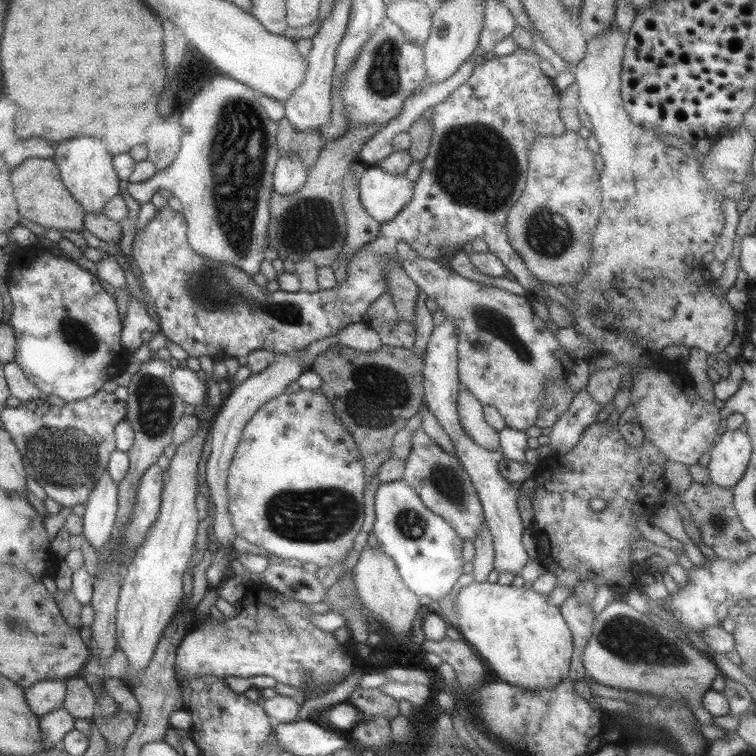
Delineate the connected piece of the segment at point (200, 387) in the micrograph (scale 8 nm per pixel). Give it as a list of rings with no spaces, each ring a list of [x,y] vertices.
[[[188,367],[171,370],[171,384],[184,404],[190,404],[197,412],[205,404],[205,382]]]

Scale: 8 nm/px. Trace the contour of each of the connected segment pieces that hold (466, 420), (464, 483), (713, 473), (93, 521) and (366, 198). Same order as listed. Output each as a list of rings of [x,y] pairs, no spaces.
[[[459,388],[456,398],[457,417],[459,425],[467,433],[467,438],[481,448],[497,451],[499,439],[497,431],[489,426],[484,419],[483,405],[467,391]]]
[[[418,428],[411,435],[411,448],[404,462],[405,470],[401,479],[417,492],[423,506],[447,522],[463,543],[474,542],[480,534],[484,516],[475,487],[458,459],[445,453]]]
[[[726,430],[710,450],[706,466],[711,483],[732,488],[747,468],[751,456],[751,442],[746,431]]]
[[[103,471],[84,504],[81,536],[96,552],[108,542],[110,533],[114,531],[117,485],[111,475]]]
[[[376,165],[367,166],[358,178],[358,198],[365,212],[378,223],[389,222],[409,202],[412,196],[412,184],[404,174],[389,174]]]

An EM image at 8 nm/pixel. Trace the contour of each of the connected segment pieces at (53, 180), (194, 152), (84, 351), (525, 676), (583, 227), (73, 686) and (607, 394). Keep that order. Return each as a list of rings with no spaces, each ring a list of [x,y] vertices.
[[[25,158],[19,166],[10,170],[12,196],[16,200],[18,213],[26,220],[35,222],[45,229],[55,228],[58,231],[83,229],[83,218],[86,212],[75,198],[69,195],[59,177],[59,170],[54,160],[46,158]]]
[[[221,74],[201,88],[181,112],[180,149],[169,166],[155,171],[147,181],[128,182],[127,192],[139,206],[149,202],[158,189],[165,189],[179,200],[187,228],[187,242],[193,252],[207,260],[229,264],[253,276],[267,247],[269,198],[273,192],[272,174],[279,157],[276,147],[276,122],[271,121],[259,104],[259,95],[249,86]]]
[[[35,250],[33,256],[15,260],[7,286],[12,302],[8,324],[15,336],[14,361],[43,395],[53,394],[64,402],[83,400],[99,390],[109,380],[109,376],[117,372],[117,368],[113,368],[113,358],[122,348],[119,340],[121,322],[115,299],[105,292],[95,275],[81,268],[65,254],[53,255],[51,252]]]
[[[487,581],[471,582],[459,590],[453,606],[457,631],[491,668],[497,680],[527,691],[551,689],[559,681],[566,680],[573,654],[572,634],[561,616],[560,606],[551,606],[547,597],[548,594],[538,594],[532,588],[503,586]]]
[[[565,131],[559,136],[545,136],[537,135],[533,141],[531,141],[531,147],[529,147],[529,153],[527,153],[528,167],[526,170],[526,184],[520,198],[515,201],[515,204],[509,208],[505,220],[505,232],[507,242],[513,247],[513,250],[521,257],[521,260],[525,263],[527,270],[537,278],[540,282],[545,282],[548,285],[558,286],[561,284],[568,284],[573,286],[573,283],[577,283],[583,273],[585,273],[585,267],[589,263],[589,257],[591,257],[591,237],[593,237],[593,231],[597,227],[597,221],[601,214],[601,198],[600,190],[598,188],[598,172],[593,166],[593,152],[589,150],[586,139],[581,138],[575,131]]]
[[[80,675],[71,677],[71,679],[66,681],[65,700],[63,700],[62,707],[74,719],[90,720],[97,711],[93,691]]]
[[[615,366],[607,369],[593,369],[589,372],[589,380],[585,385],[587,396],[597,402],[599,409],[603,408],[605,404],[611,403],[614,399],[622,376]]]

